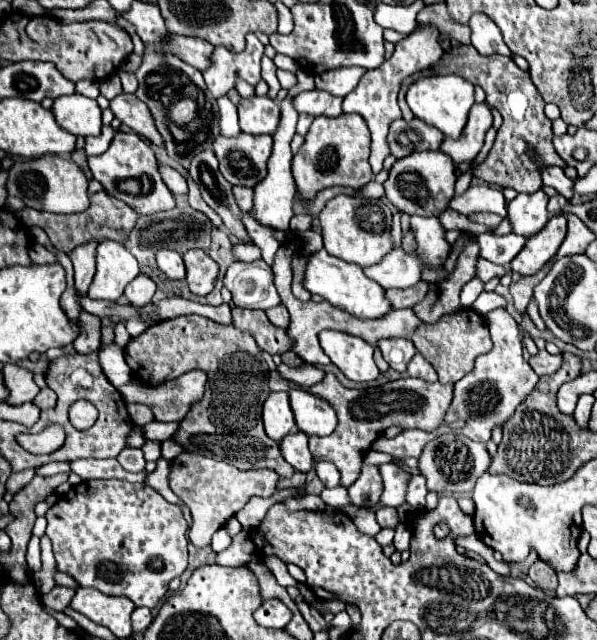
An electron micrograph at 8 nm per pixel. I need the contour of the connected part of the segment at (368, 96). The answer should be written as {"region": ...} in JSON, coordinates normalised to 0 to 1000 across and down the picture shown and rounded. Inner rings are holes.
{"region":[[[700,39],[680,61],[673,61],[670,67],[663,67],[660,86],[643,95],[633,108],[620,108],[610,114],[610,120],[603,123],[600,136],[593,142],[586,142],[586,148],[576,152],[576,177],[600,177],[606,180],[606,186],[613,189],[616,202],[621,209],[621,238],[618,245],[618,256],[626,273],[633,272],[642,264],[642,253],[653,241],[650,220],[650,202],[657,189],[670,186],[670,167],[667,167],[667,139],[673,123],[680,123],[683,117],[707,111],[714,105],[724,105],[737,89],[740,89],[740,73],[734,67],[734,45],[724,39]]]}

